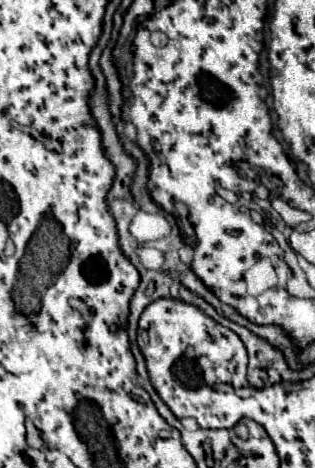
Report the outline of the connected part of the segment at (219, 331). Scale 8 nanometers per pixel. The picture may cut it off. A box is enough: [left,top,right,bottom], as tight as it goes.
[138,298,254,428]

